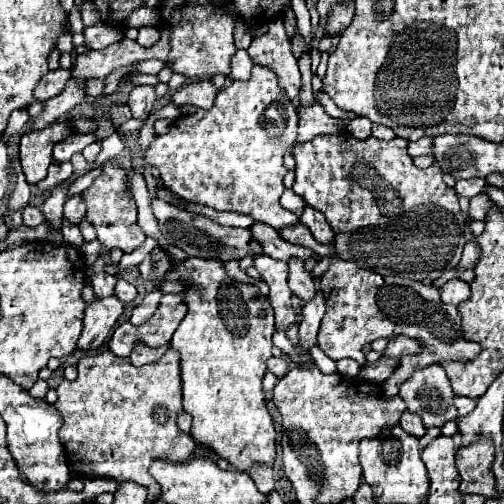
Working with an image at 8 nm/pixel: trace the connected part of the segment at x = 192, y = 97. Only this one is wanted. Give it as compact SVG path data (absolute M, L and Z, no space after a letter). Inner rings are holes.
M208 79L190 81L172 93L172 103L176 103L176 105L188 105L190 103L190 105L208 109L208 107L212 107L216 93L218 93L218 89Z

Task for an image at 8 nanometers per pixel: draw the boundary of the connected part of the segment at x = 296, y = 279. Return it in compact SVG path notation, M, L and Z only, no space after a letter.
M288 259L288 267L290 267L290 275L288 275L290 291L302 301L310 301L314 297L314 283L312 283L312 275L304 269L304 261Z

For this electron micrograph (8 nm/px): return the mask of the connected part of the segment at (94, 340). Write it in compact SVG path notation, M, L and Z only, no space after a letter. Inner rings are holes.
M116 297L108 299L94 299L84 309L84 331L78 339L80 349L96 349L100 347L110 335L124 311L124 303Z

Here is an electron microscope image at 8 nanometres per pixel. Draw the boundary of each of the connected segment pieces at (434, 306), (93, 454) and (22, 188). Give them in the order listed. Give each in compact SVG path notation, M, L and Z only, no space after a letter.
M338 257L322 275L320 287L326 297L326 315L322 319L318 347L334 361L349 357L356 360L361 367L366 363L362 347L380 337L394 337L400 333L404 333L406 337L434 337L430 339L424 353L420 353L420 357L406 355L402 367L380 385L384 397L398 395L402 381L406 381L412 369L418 365L436 363L440 359L470 361L482 351L480 343L464 339L464 331L460 331L462 319L458 309L454 305L442 303L440 291L436 287L426 287L420 281L400 277L382 277L374 271L360 269L356 267L356 263L342 261Z
M102 351L96 355L84 355L78 361L78 377L76 381L62 381L56 389L58 401L56 409L64 417L64 425L60 427L60 441L66 449L68 465L74 477L78 479L128 479L148 487L148 501L160 495L160 485L150 481L148 467L152 459L170 459L170 461L186 461L196 443L190 435L180 433L176 425L178 413L182 413L182 385L180 385L180 367L178 367L178 351L166 351L158 361L134 367L128 357L116 357L112 351Z
M16 163L16 185L14 185L14 191L10 193L10 201L8 201L8 209L18 209L18 207L24 207L30 199L30 185L26 183L24 175L22 175L22 169L20 169L20 163Z

